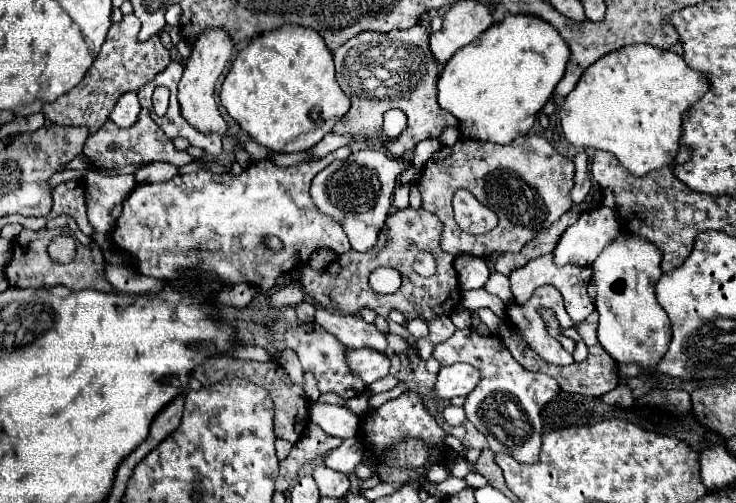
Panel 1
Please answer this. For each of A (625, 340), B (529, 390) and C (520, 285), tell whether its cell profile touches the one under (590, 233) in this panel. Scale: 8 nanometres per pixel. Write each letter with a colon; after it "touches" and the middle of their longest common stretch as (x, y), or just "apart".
A: touches (604, 247)
B: apart
C: touches (567, 263)

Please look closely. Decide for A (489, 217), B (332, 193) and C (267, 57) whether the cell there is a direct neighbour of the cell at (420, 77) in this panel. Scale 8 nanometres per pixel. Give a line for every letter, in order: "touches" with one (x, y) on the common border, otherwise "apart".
A: apart
B: touches (395, 156)
C: touches (341, 89)

